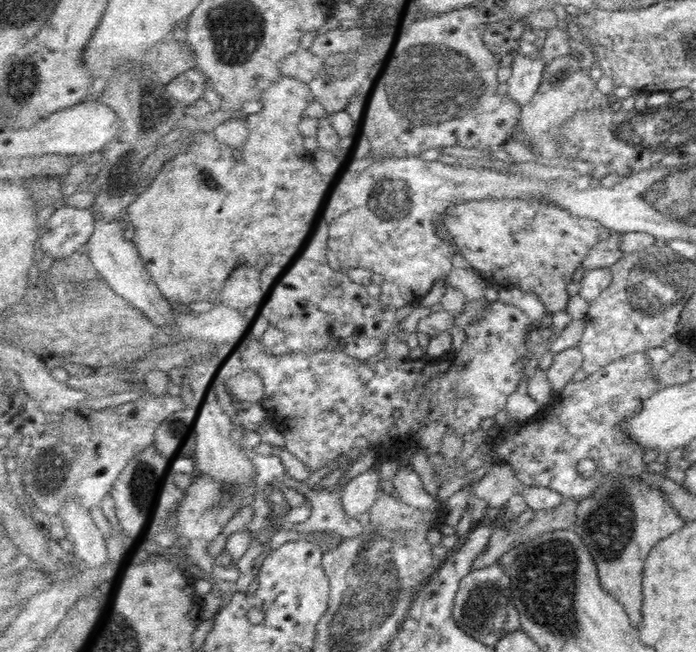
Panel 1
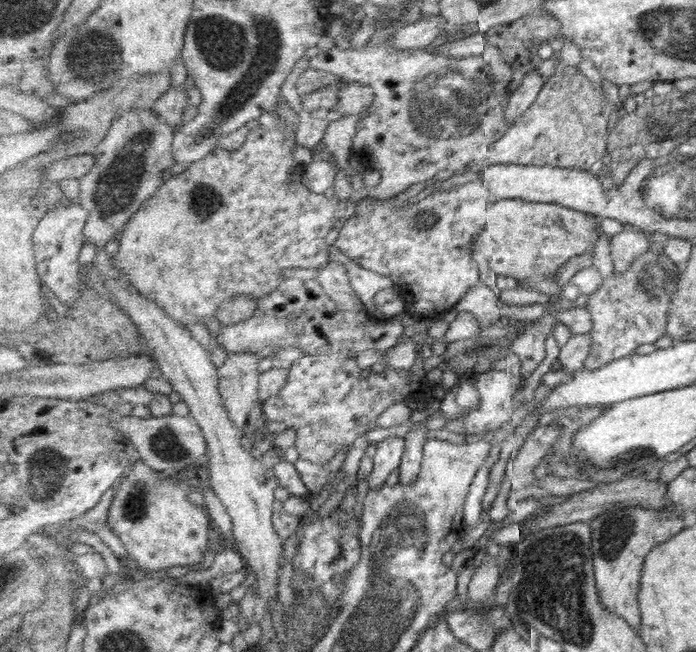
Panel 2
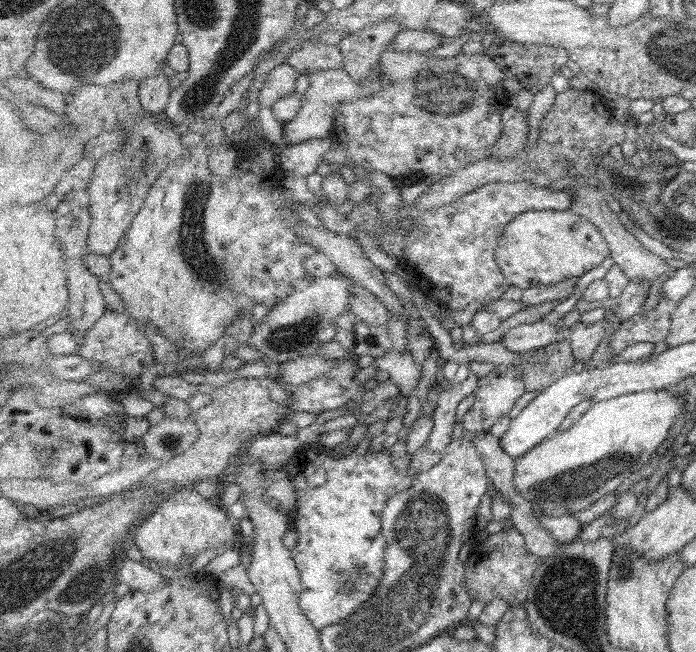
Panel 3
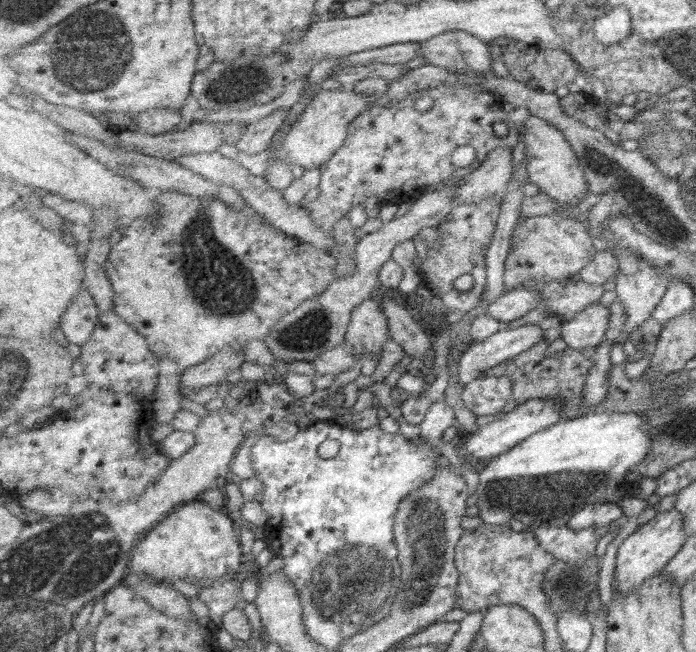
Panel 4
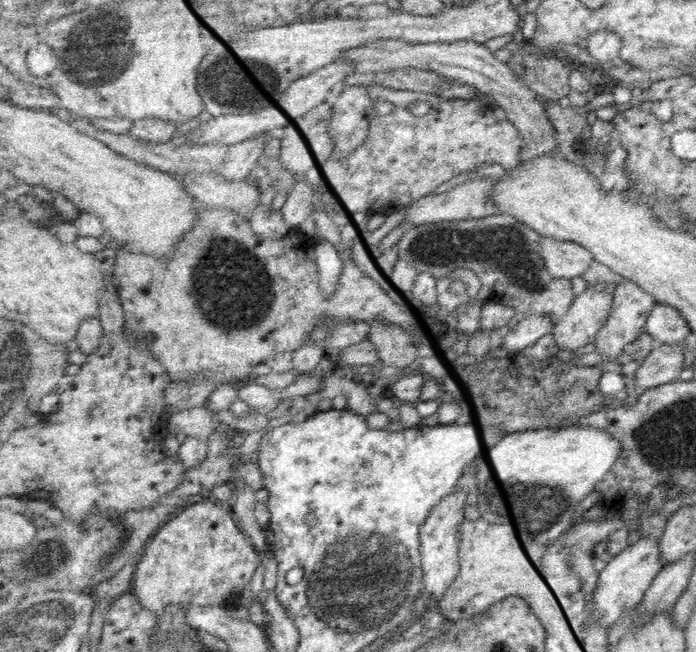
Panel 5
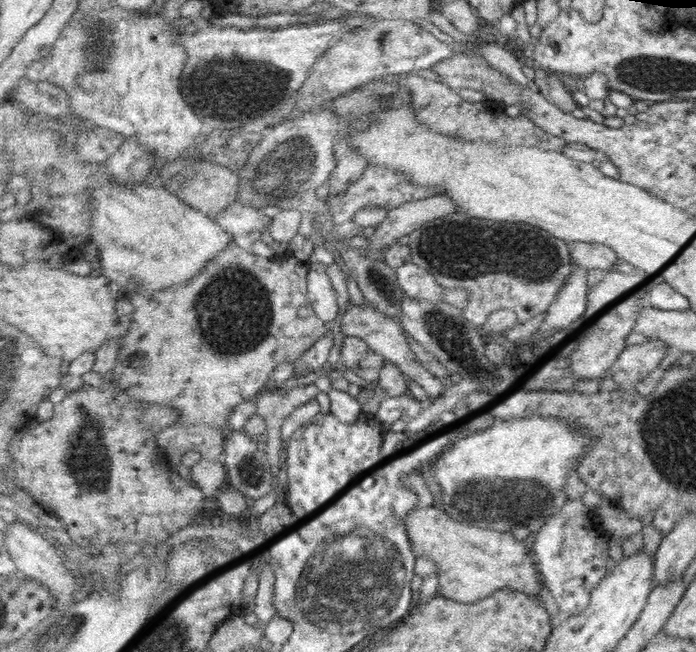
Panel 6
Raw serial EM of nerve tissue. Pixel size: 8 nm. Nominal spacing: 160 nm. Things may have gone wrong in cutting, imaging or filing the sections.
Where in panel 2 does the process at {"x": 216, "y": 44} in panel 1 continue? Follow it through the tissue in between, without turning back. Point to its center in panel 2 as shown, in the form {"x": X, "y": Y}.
{"x": 249, "y": 28}

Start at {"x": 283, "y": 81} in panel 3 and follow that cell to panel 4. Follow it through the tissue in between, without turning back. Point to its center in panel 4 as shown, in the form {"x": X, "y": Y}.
{"x": 258, "y": 139}

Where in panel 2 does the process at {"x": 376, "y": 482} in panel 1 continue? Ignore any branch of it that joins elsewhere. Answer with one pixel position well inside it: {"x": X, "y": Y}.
{"x": 388, "y": 457}

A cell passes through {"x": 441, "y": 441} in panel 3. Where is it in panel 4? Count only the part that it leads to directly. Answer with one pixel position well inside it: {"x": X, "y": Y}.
{"x": 483, "y": 355}

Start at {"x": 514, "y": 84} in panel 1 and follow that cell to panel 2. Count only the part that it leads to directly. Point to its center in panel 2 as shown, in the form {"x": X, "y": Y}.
{"x": 524, "y": 99}

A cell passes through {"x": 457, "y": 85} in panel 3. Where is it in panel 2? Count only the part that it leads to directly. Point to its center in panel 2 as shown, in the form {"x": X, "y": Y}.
{"x": 433, "y": 114}

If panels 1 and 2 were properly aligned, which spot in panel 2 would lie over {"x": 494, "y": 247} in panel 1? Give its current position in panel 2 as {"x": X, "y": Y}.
{"x": 503, "y": 241}

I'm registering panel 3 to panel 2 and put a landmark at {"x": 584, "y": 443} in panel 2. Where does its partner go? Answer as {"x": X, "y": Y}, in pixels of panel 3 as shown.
{"x": 586, "y": 447}

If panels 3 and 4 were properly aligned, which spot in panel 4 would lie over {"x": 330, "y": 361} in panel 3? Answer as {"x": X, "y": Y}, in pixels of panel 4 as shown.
{"x": 320, "y": 360}

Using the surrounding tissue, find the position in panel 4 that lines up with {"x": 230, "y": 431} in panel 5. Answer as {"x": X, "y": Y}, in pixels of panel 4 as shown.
{"x": 224, "y": 434}

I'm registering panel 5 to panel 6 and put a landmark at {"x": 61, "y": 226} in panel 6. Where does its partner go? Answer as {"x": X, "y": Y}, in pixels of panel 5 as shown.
{"x": 61, "y": 203}

